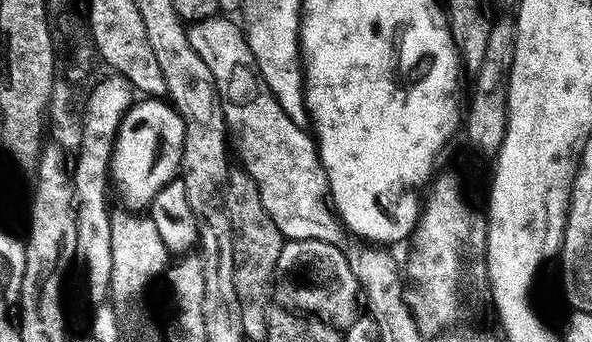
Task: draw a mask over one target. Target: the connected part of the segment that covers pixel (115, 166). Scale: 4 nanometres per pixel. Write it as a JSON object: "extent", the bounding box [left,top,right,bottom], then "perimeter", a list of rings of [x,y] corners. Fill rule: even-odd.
{"extent":[109,97,184,213],"perimeter":[[[143,97],[131,104],[112,145],[109,182],[127,211],[139,213],[149,208],[158,191],[180,174],[184,141],[182,118],[170,102]]]}

